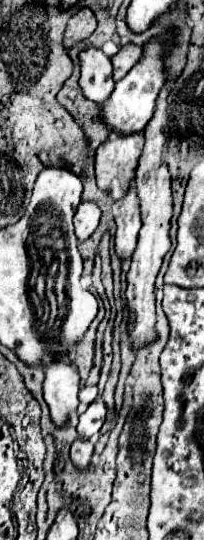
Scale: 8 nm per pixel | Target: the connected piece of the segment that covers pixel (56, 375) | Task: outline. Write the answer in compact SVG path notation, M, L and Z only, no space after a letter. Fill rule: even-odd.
M68 358L52 362L46 368L44 378L44 400L50 406L52 422L64 426L76 414L78 408L78 384L80 376Z

